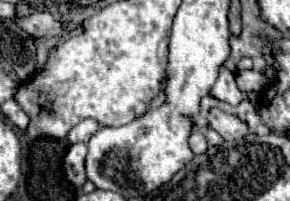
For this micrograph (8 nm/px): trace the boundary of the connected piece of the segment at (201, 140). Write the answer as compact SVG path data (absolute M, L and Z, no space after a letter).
M193 130L189 136L189 146L191 146L193 154L203 154L207 150L207 140L199 130Z

